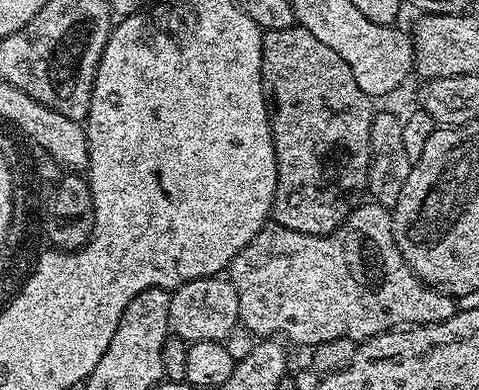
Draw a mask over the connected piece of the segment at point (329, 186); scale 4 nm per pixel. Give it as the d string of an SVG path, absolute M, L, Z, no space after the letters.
M300 27L264 32L261 79L271 115L273 151L277 159L277 191L271 204L274 224L305 235L331 233L360 204L362 197L359 196L367 189L367 172L371 166L369 131L376 115L376 110L371 109L372 98L357 87L349 63L345 63L337 51L325 47L321 39Z

